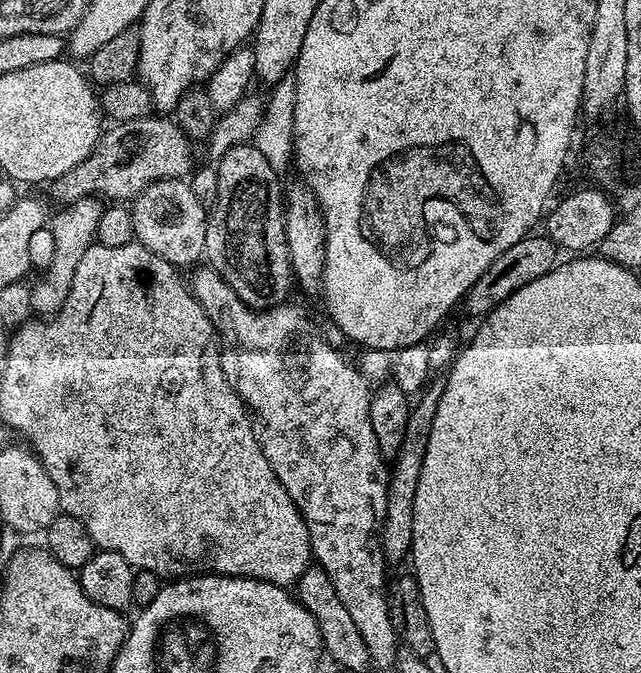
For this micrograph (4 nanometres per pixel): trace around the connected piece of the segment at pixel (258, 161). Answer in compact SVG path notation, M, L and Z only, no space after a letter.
M253 143L235 144L219 155L216 162L218 174L218 198L216 204L208 212L206 226L206 246L204 256L207 267L225 280L251 308L270 308L289 299L288 291L294 288L292 275L292 260L288 256L288 243L284 229L284 205L282 203L282 188L278 186L278 174L270 168L264 155L256 150Z

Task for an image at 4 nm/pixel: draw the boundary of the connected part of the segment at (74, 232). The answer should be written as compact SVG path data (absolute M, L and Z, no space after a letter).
M84 196L80 200L74 200L63 205L60 213L53 215L50 220L52 228L52 257L48 260L48 269L44 272L44 277L37 284L31 285L30 306L33 313L40 318L51 318L56 315L56 311L63 306L68 294L74 270L78 270L78 262L82 254L94 243L96 231L98 230L98 218L102 218L105 205L97 197Z

